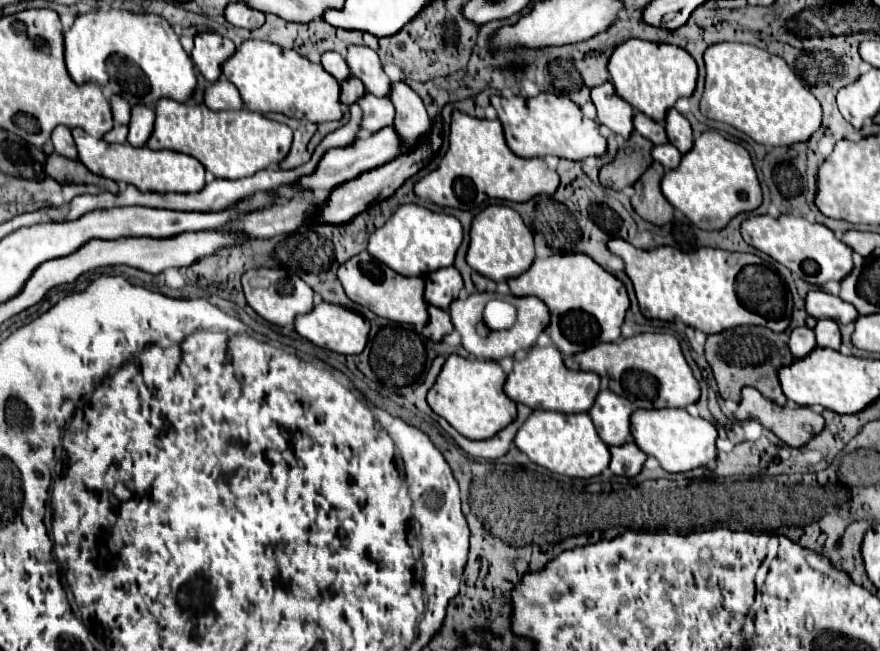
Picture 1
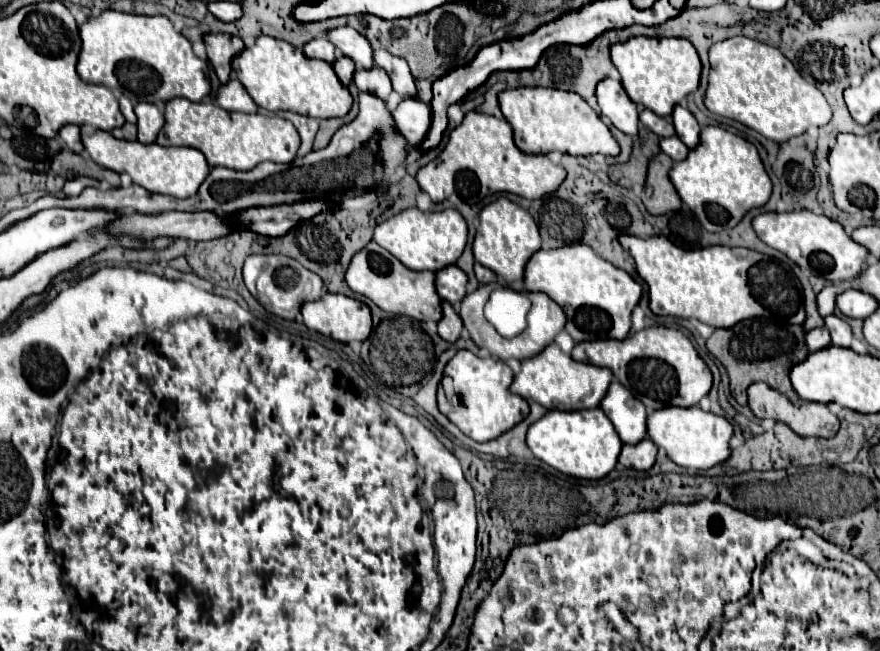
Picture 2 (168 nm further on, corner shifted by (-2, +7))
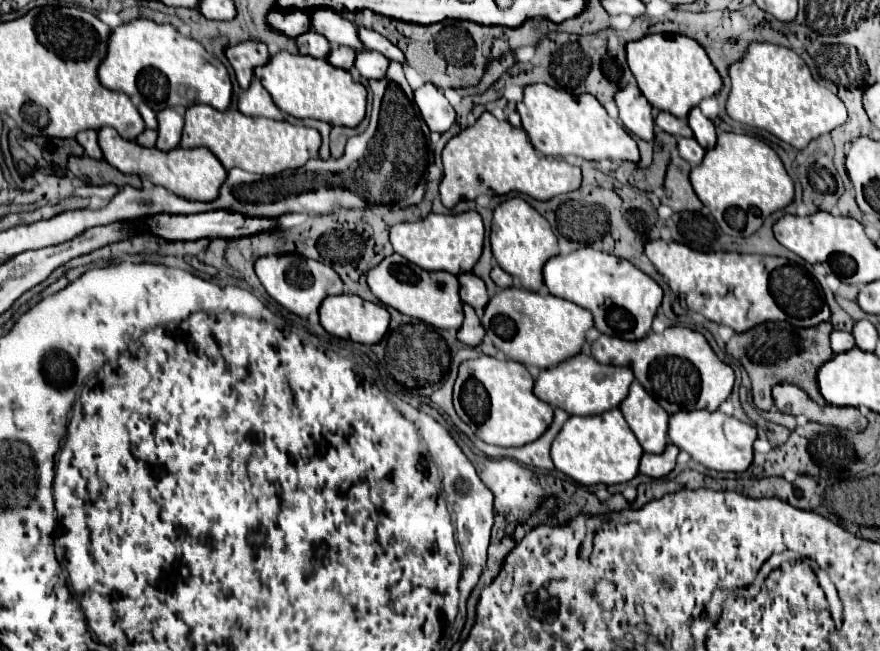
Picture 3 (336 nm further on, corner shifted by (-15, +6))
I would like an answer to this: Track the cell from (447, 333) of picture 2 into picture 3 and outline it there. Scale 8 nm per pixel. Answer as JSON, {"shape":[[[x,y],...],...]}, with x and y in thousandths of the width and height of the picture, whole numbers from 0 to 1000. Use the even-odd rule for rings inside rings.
{"shape":[[[527,469],[527,487],[530,487],[530,490],[527,490],[527,499],[525,499],[523,508],[520,508],[520,521],[523,521],[525,527],[534,530],[534,533],[541,533],[541,530],[548,527],[552,508],[550,508],[550,502],[548,502],[548,496],[545,496],[541,478],[539,478],[534,469]]]}

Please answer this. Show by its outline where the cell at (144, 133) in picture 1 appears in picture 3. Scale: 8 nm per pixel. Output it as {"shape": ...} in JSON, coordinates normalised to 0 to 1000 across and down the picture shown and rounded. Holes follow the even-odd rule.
{"shape":[[[195,164],[184,167],[180,174],[180,220],[177,226],[184,232],[193,232],[200,229],[205,220],[205,207],[207,207],[207,195],[209,195],[209,183],[207,177],[202,177]]]}

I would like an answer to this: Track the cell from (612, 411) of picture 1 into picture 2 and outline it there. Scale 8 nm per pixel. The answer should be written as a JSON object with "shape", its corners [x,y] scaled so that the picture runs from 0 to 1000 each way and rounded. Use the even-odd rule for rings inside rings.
{"shape":[[[701,584],[692,590],[692,599],[683,618],[683,630],[699,654],[699,664],[703,667],[708,682],[724,682],[735,670],[735,636],[731,618],[713,602],[713,596],[708,596],[708,590],[703,590]]]}

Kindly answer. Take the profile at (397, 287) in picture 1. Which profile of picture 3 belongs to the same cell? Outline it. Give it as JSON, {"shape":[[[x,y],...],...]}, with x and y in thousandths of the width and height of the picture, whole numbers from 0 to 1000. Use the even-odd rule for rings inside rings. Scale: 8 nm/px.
{"shape":[[[443,392],[439,395],[427,413],[420,413],[418,419],[418,438],[423,450],[441,472],[448,472],[450,478],[475,490],[480,496],[491,499],[493,505],[523,505],[527,493],[525,481],[525,462],[520,453],[523,435],[520,425],[507,416],[482,416],[459,398],[457,392]]]}

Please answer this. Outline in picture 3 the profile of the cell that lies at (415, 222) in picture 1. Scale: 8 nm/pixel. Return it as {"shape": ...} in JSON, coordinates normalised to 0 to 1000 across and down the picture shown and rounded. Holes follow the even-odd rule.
{"shape":[[[530,324],[523,330],[493,330],[470,339],[448,346],[443,355],[443,373],[448,386],[470,407],[486,416],[509,416],[516,422],[532,419],[541,407],[550,379],[550,343],[541,324]]]}

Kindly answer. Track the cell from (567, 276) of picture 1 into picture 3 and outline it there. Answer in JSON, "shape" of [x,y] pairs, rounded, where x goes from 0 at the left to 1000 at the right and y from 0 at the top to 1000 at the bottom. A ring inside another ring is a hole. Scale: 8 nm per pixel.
{"shape":[[[657,382],[655,389],[625,398],[618,407],[618,435],[627,453],[673,478],[675,496],[686,515],[714,524],[723,524],[739,508],[741,490],[752,465],[752,441],[741,425],[711,398],[675,382]]]}

